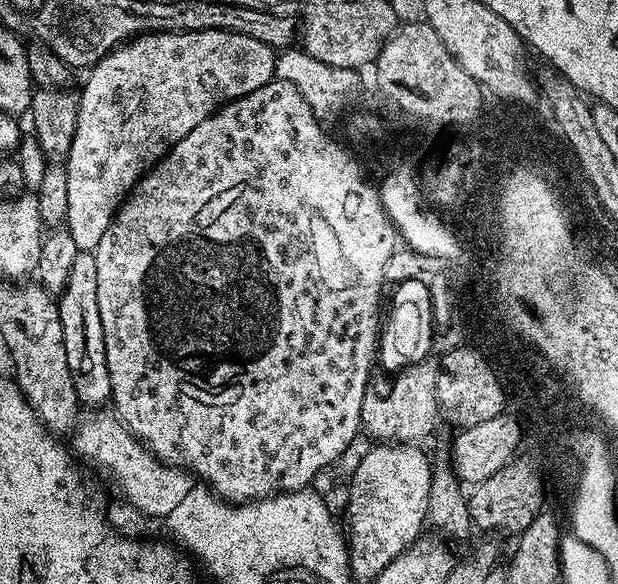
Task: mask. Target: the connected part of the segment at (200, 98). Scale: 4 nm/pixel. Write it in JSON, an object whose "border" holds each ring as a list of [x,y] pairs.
{"border":[[[182,30],[181,33],[142,33],[136,40],[129,40],[117,46],[97,65],[93,66],[89,74],[93,75],[86,80],[85,90],[80,91],[78,124],[75,128],[73,143],[67,155],[67,210],[64,225],[71,232],[71,240],[75,240],[78,251],[96,251],[99,240],[103,240],[103,232],[107,232],[107,228],[112,224],[121,203],[129,197],[133,187],[137,185],[142,175],[154,164],[160,162],[180,138],[187,136],[187,132],[191,132],[191,128],[198,126],[214,110],[224,106],[226,102],[233,102],[237,98],[247,96],[259,88],[263,88],[268,82],[274,81],[277,62],[278,55],[275,53],[274,47],[260,42],[252,35],[243,35],[239,32],[225,30]]]}

